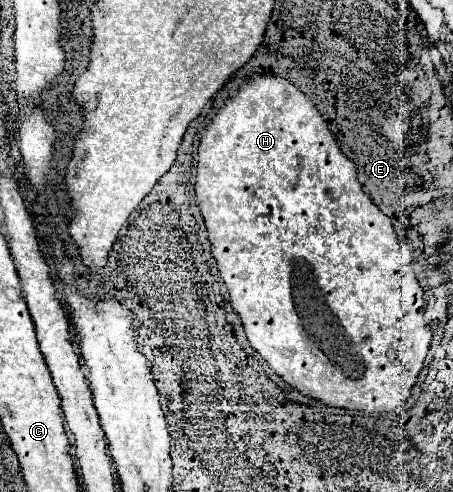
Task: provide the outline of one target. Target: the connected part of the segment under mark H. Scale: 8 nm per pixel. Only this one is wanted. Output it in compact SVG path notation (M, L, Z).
M253 76L251 80L247 80L237 96L233 96L217 112L201 138L195 194L207 224L207 238L213 246L213 256L219 262L221 276L229 288L229 302L241 316L247 340L263 356L263 360L269 362L271 370L305 396L321 400L323 404L367 414L397 412L401 408L401 402L411 396L411 388L423 368L423 360L431 344L431 332L427 330L427 324L423 320L421 286L417 284L417 278L413 274L409 250L401 248L391 220L363 192L357 180L357 166L341 152L335 136L317 112L315 104L307 100L307 96L297 86L283 78Z

